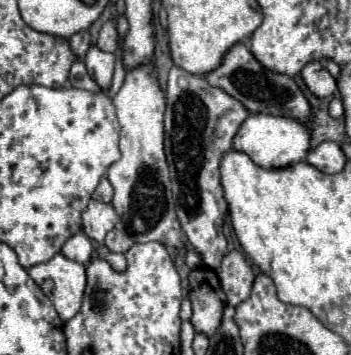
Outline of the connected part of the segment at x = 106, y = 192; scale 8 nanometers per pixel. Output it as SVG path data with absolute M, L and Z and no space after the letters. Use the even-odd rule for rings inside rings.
M102 177L102 181L100 181L98 189L94 191L92 199L96 199L96 201L102 201L102 203L110 203L110 201L112 201L112 195L114 195L114 189L112 189L110 181L108 181L106 177Z

